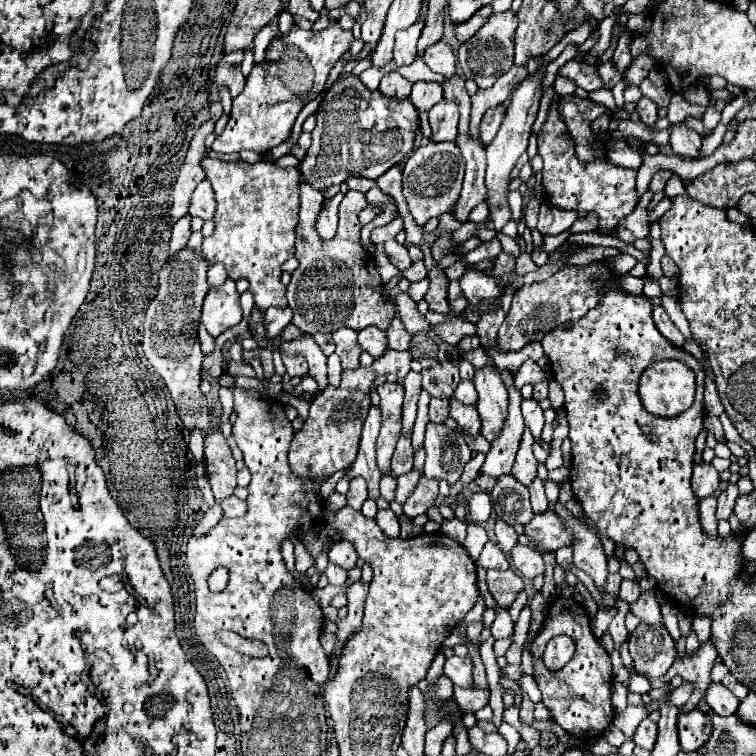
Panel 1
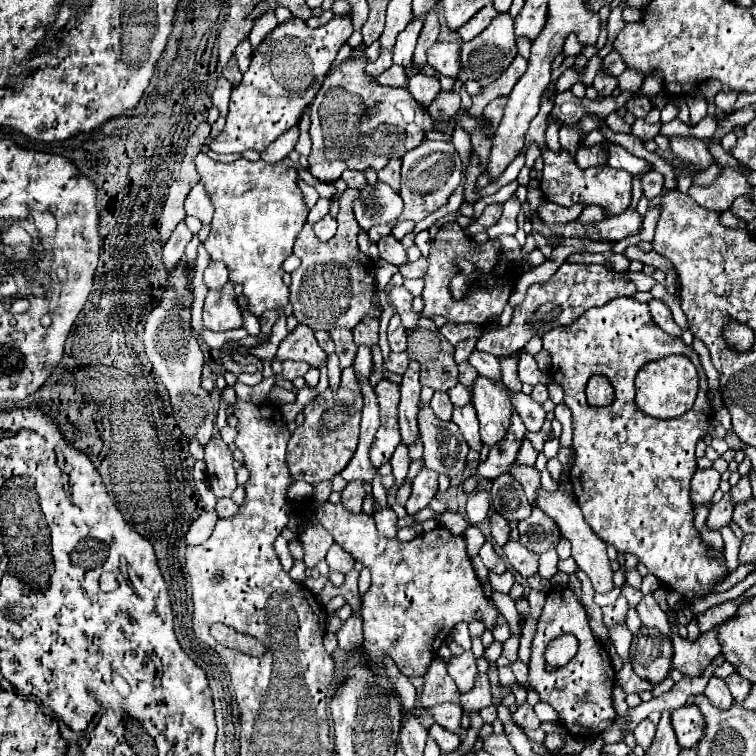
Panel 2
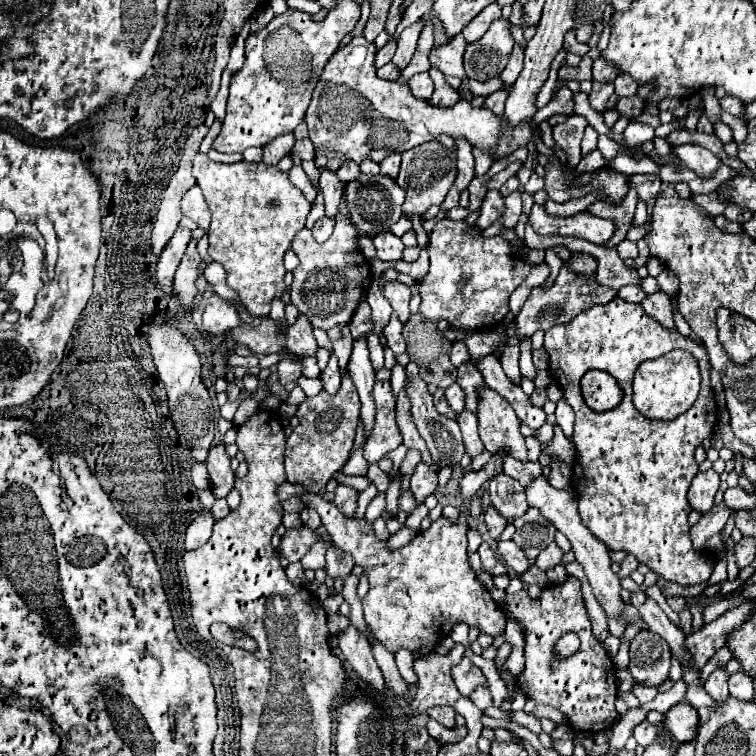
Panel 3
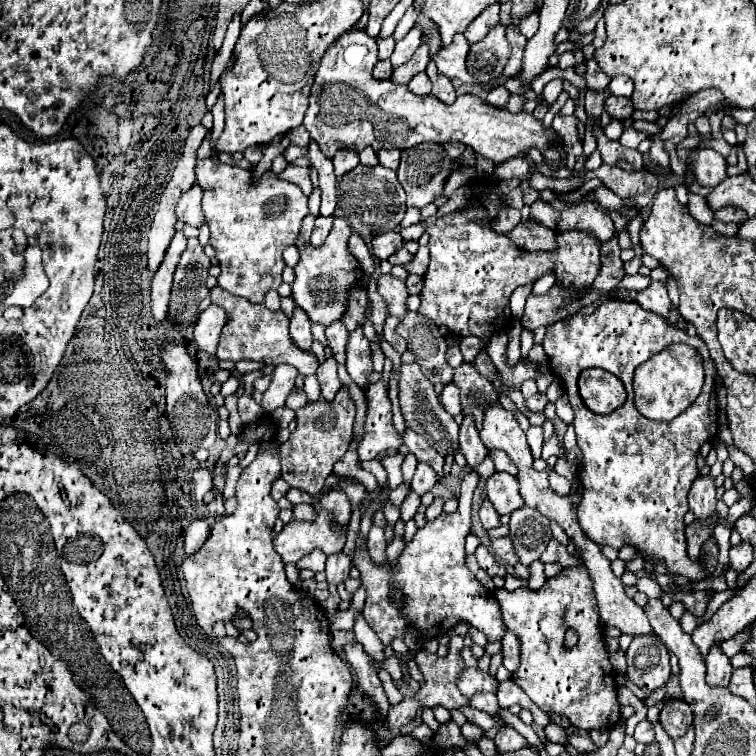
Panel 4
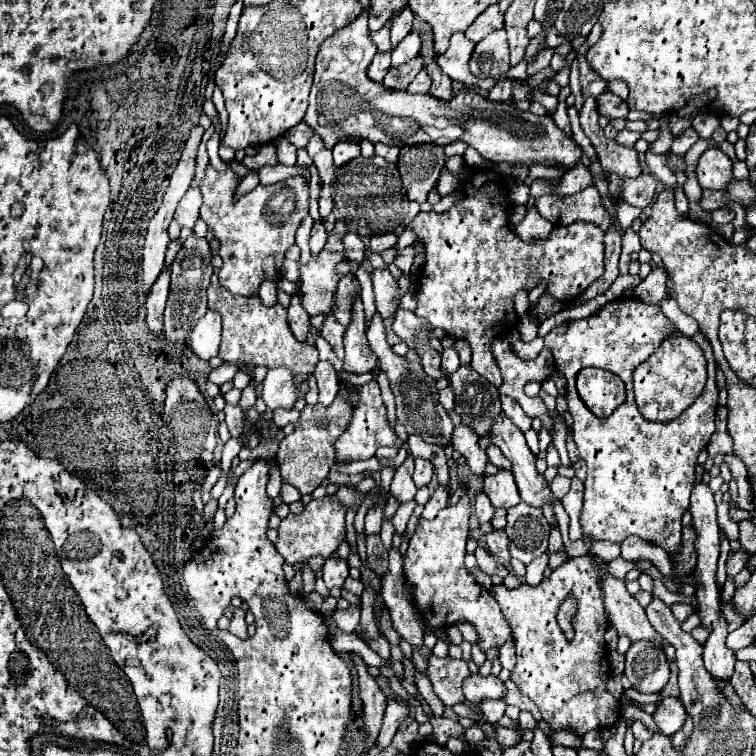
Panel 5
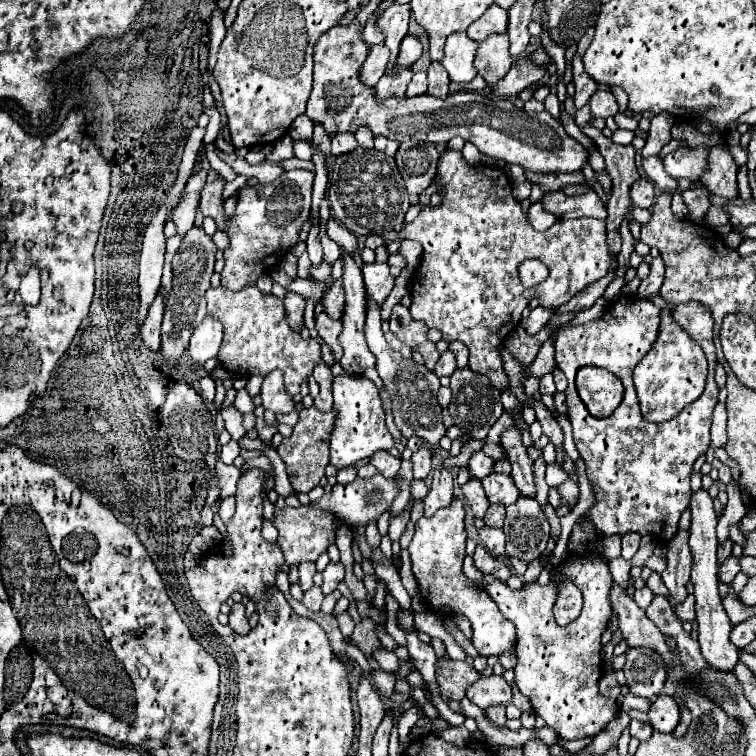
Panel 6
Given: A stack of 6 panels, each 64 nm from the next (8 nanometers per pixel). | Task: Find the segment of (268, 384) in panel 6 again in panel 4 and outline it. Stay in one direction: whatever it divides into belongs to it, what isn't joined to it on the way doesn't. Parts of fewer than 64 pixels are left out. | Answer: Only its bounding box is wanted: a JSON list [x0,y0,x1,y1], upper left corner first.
[262,364,298,412]

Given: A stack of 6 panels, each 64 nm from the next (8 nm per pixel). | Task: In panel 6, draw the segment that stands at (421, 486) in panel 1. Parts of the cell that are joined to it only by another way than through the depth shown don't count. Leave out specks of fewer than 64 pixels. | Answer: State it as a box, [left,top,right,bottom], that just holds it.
[412,448,430,478]

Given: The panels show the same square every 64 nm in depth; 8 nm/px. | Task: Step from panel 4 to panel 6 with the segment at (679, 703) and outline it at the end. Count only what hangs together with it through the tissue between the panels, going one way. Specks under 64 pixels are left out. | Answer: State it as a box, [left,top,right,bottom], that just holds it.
[648,694,680,732]

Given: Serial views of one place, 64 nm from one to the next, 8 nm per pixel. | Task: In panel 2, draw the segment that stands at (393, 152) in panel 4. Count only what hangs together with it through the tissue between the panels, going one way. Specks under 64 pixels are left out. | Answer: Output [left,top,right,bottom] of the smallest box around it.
[378,158,400,190]

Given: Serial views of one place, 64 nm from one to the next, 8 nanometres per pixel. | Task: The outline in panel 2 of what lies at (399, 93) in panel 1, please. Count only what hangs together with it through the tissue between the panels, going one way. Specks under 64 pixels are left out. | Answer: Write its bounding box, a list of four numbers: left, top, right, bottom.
[376,66,408,86]

